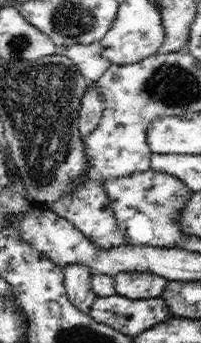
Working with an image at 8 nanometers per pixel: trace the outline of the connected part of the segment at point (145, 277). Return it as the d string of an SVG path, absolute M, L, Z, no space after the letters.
M121 271L114 275L116 293L129 299L151 299L162 295L168 279L153 272Z

